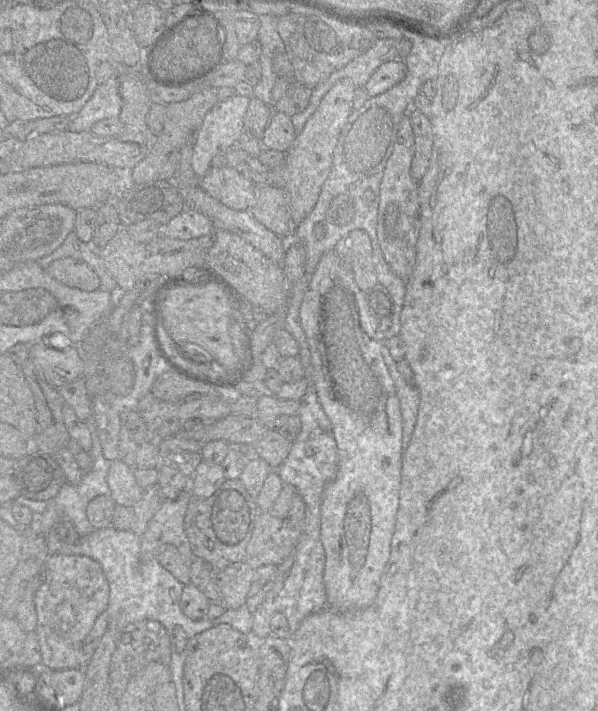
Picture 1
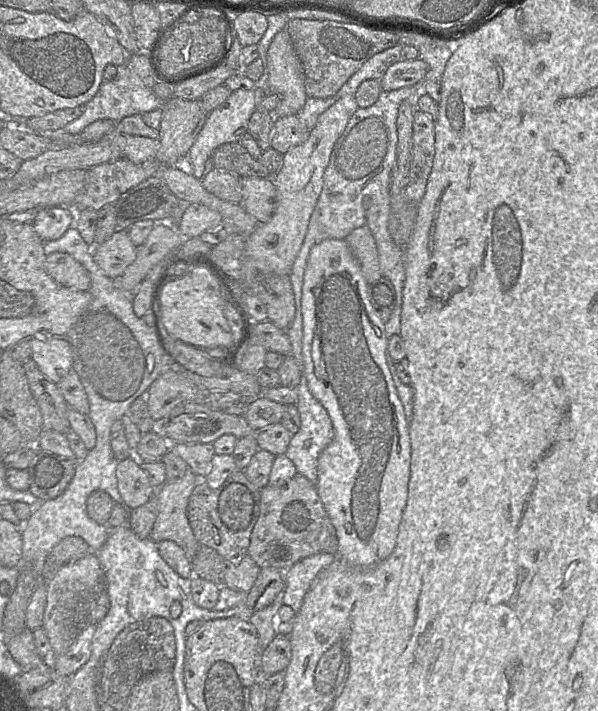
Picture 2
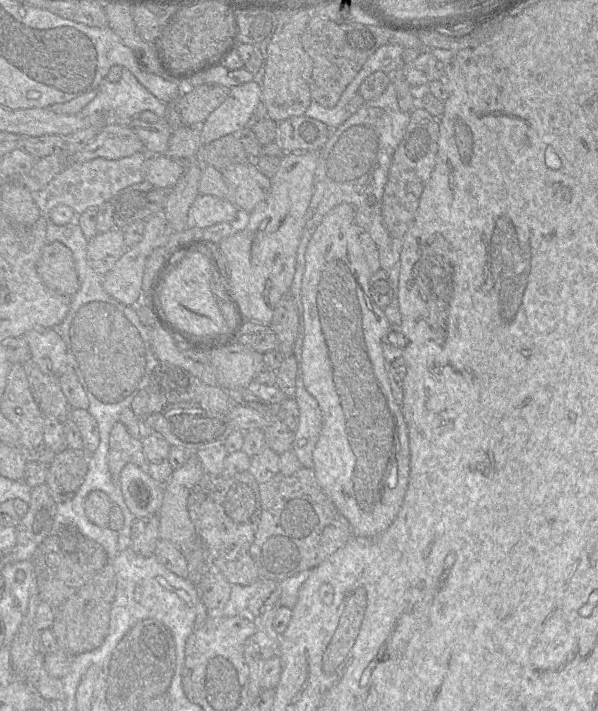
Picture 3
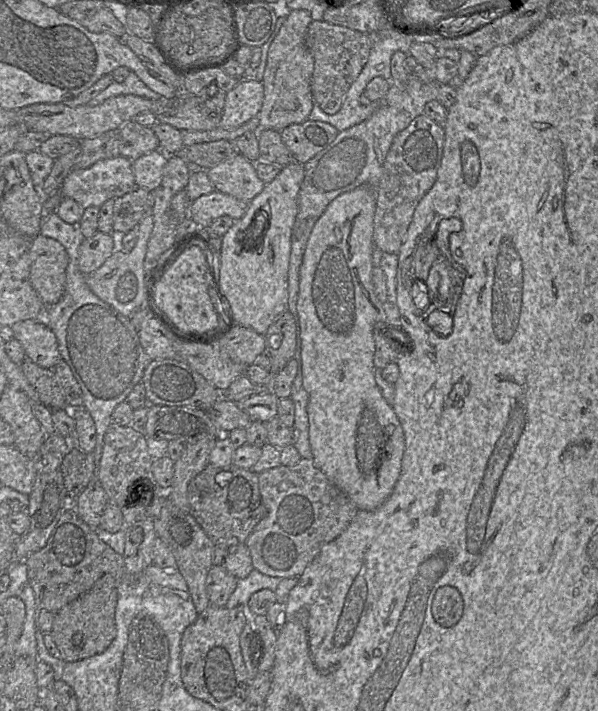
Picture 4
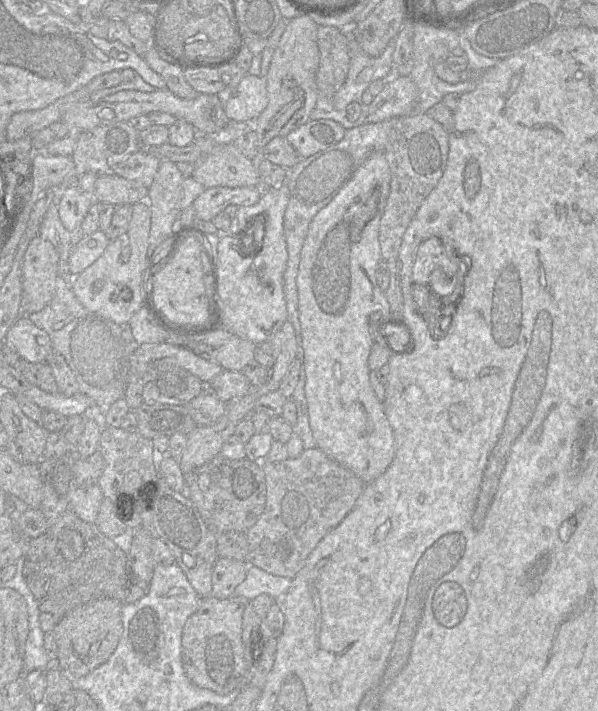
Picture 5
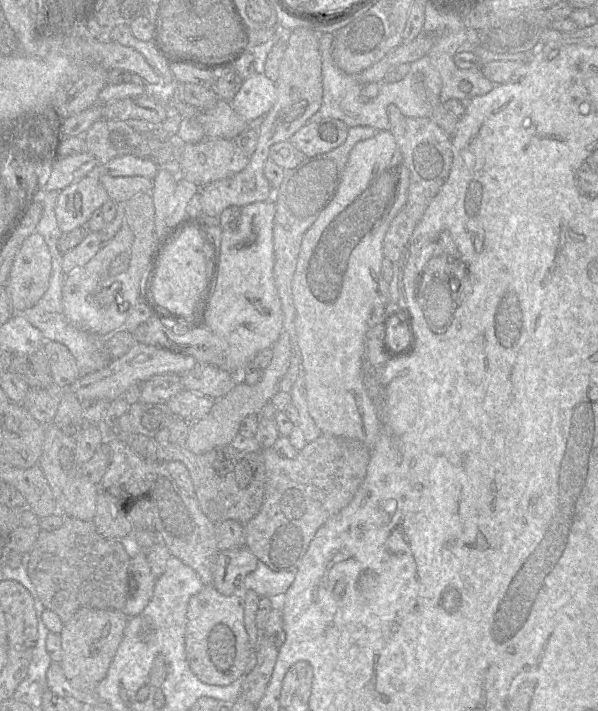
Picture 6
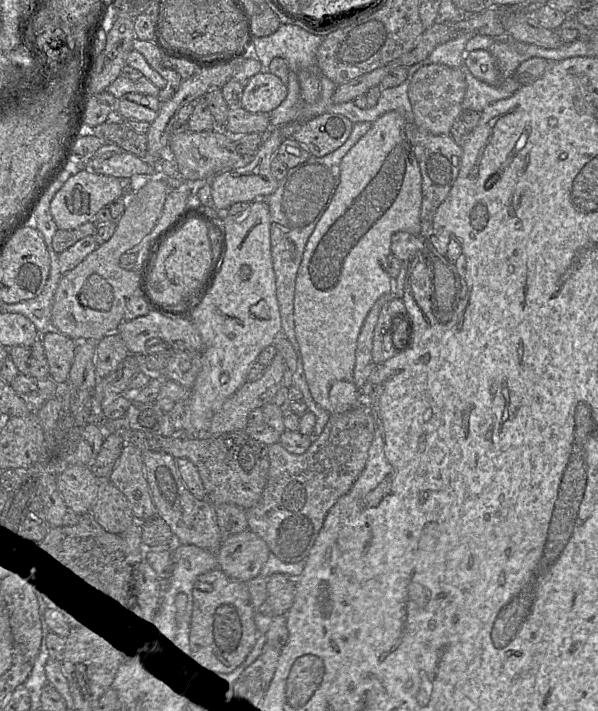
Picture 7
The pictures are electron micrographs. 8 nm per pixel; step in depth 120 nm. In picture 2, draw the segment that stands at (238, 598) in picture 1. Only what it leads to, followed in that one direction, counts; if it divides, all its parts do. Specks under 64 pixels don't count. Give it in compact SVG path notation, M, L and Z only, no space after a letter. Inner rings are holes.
M245 554L224 560L224 572L222 585L232 590L250 591L258 574L260 567Z

